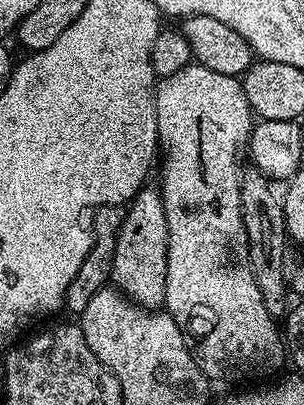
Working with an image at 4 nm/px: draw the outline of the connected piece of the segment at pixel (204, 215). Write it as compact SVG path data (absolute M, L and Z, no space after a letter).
M190 64L185 66L179 72L175 72L171 75L170 78L160 79L159 85L156 87L155 93L157 95L157 136L158 139L163 143L163 158L165 154L165 171L161 174L161 182L159 181L159 189L161 192L161 199L163 200L163 208L167 212L167 232L169 235L167 236L167 280L165 281L165 300L163 303L164 309L168 314L173 317L175 320L175 324L177 327L183 332L183 336L185 337L186 342L189 343L190 350L193 351L193 358L199 364L199 368L205 374L206 378L210 380L216 380L216 378L261 378L257 380L265 380L268 374L273 374L277 369L280 368L284 362L287 362L287 351L285 349L285 344L283 341L282 333L279 331L278 323L270 316L267 312L266 305L263 304L262 293L259 292L259 287L255 284L255 277L252 275L251 270L251 260L248 258L248 240L247 240L247 232L244 231L243 224L243 212L241 211L241 202L240 202L240 190L243 179L243 171L241 172L241 166L237 163L237 157L240 156L241 152L243 154L243 147L248 143L249 135L251 134L253 127L255 125L255 115L252 107L249 106L247 102L247 96L243 92L243 88L241 87L241 78L231 75L224 74L223 72L215 72L211 68L207 68L206 66L202 66L200 64Z

